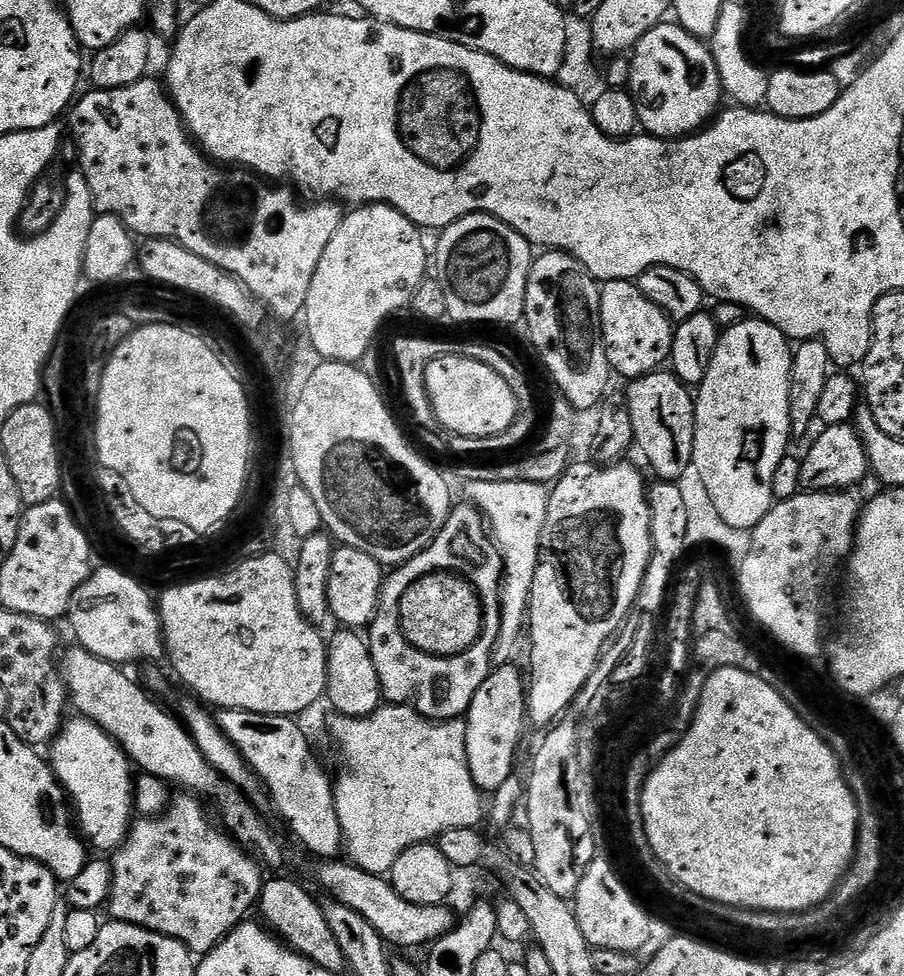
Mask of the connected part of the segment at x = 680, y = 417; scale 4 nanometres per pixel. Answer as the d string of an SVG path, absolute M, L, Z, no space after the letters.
M668 370L635 377L629 384L624 397L634 425L635 445L638 450L640 448L659 481L677 483L683 471L692 464L696 429L695 399L689 387Z

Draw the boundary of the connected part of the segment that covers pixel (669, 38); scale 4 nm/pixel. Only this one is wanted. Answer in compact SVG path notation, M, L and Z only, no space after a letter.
M665 22L647 32L636 43L631 62L630 91L638 110L640 128L647 135L658 136L661 140L690 136L693 132L699 132L721 111L720 98L725 95L725 91L720 82L719 66L712 57L712 51L701 37L691 36L679 23Z

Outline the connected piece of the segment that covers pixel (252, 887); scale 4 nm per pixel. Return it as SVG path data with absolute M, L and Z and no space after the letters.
M176 795L171 797L167 809L159 816L137 819L124 843L115 849L110 860L112 888L106 908L112 911L112 920L142 926L151 932L174 938L193 954L207 954L241 924L251 908L253 911L257 907L260 891L266 883L265 869L227 831L212 825L211 818L200 805L203 803L195 795Z

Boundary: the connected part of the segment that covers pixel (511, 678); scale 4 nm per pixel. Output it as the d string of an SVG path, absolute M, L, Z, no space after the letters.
M509 662L496 667L488 673L486 682L478 686L474 702L470 702L464 725L466 726L466 758L470 774L481 793L491 794L498 790L512 775L516 764L516 751L526 729L528 714L528 694L526 676Z

